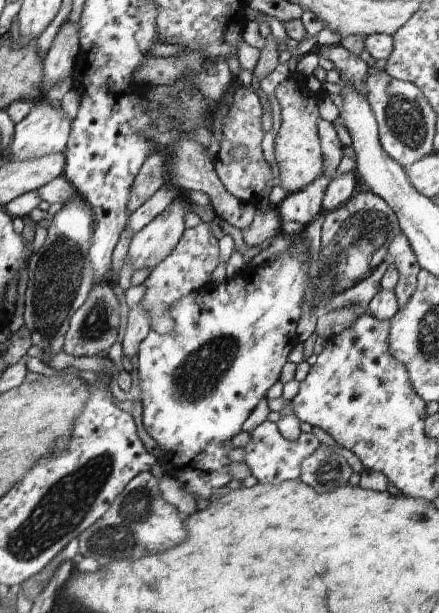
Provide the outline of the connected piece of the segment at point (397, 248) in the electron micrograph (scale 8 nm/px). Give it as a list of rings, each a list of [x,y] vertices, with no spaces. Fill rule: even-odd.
[[[398,235],[389,246],[391,262],[398,269],[398,284],[394,290],[399,310],[409,301],[417,285],[417,274],[420,272],[419,262],[416,260],[406,235]]]

